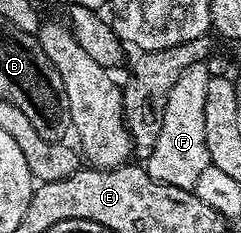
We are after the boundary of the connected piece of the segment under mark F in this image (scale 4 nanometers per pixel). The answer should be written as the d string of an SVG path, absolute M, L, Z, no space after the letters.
M194 59L179 75L179 79L175 79L175 87L171 87L171 95L167 95L167 107L163 107L163 127L159 131L159 140L155 142L155 151L151 151L151 155L147 158L147 168L151 179L162 181L171 187L192 189L194 183L199 179L199 175L203 175L205 168L210 165L203 116L209 78L210 73L206 62Z

